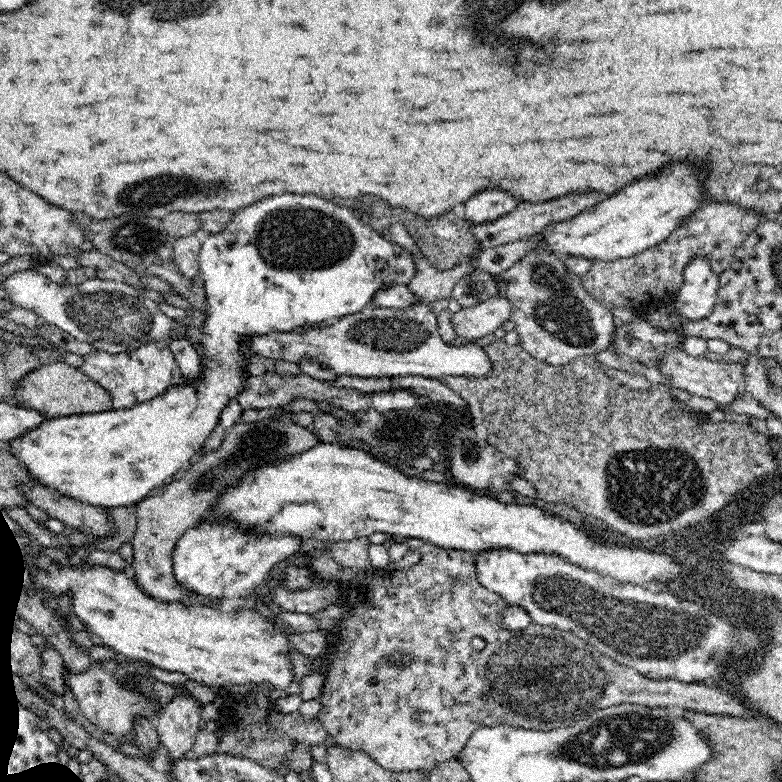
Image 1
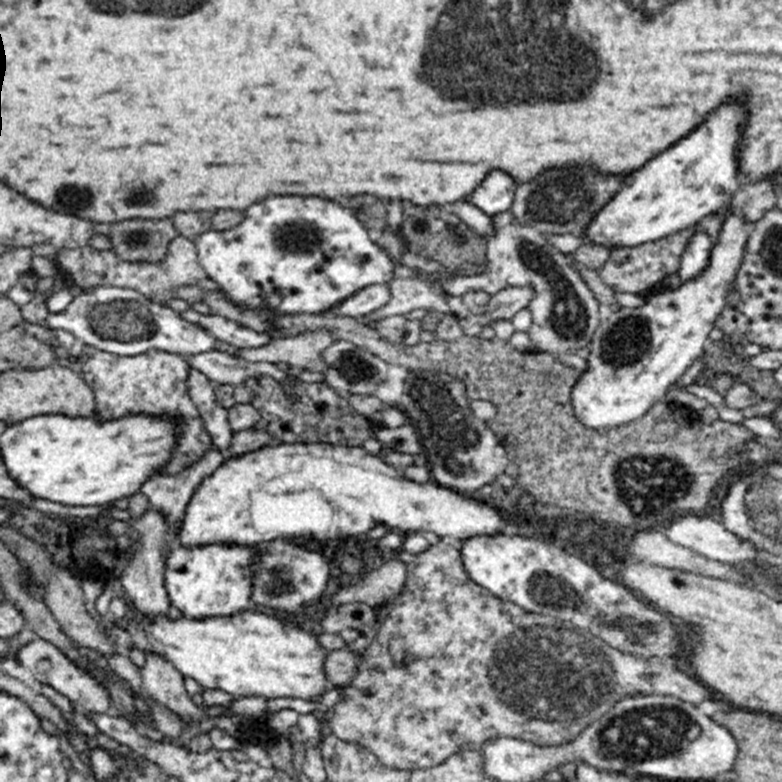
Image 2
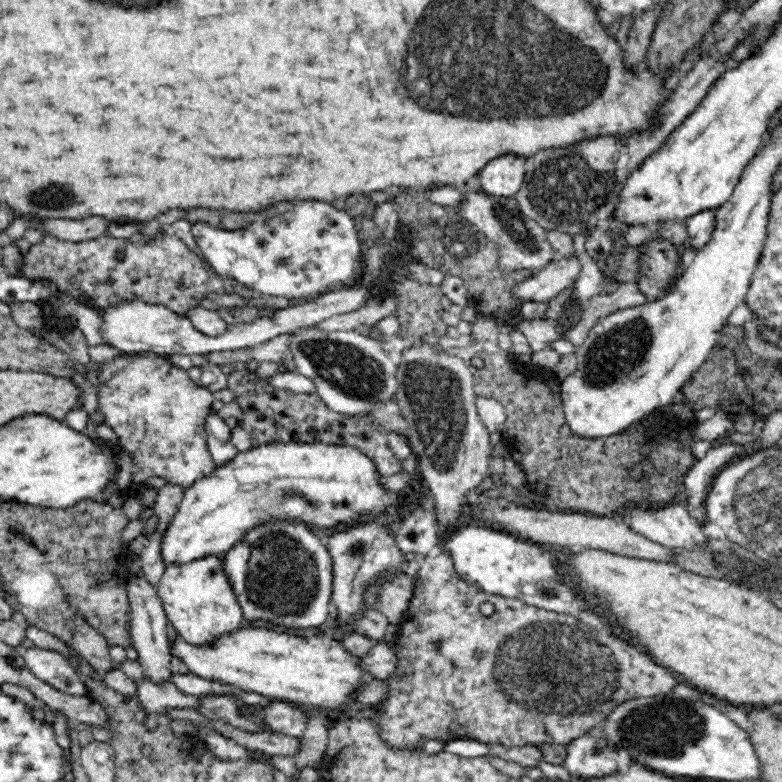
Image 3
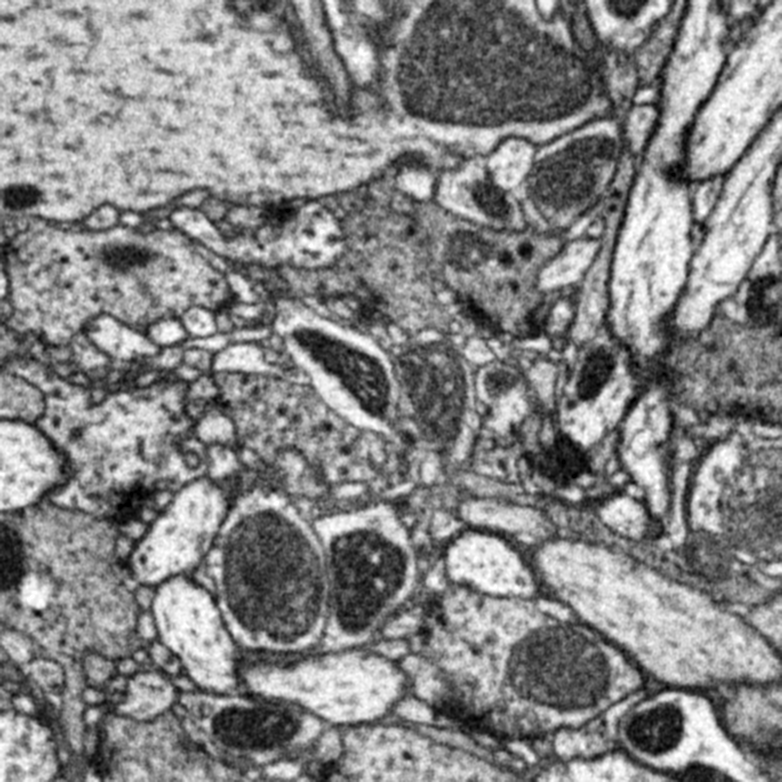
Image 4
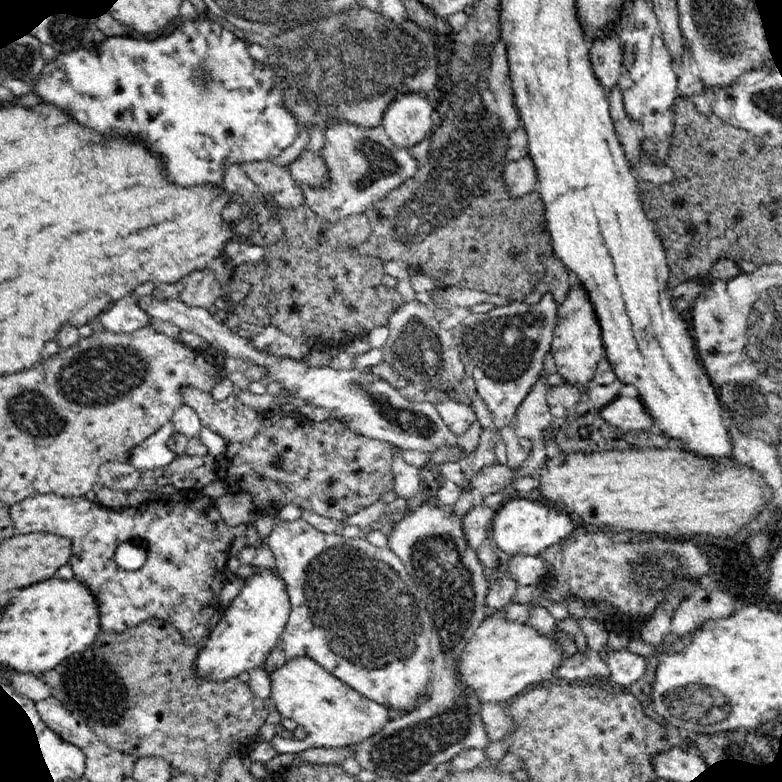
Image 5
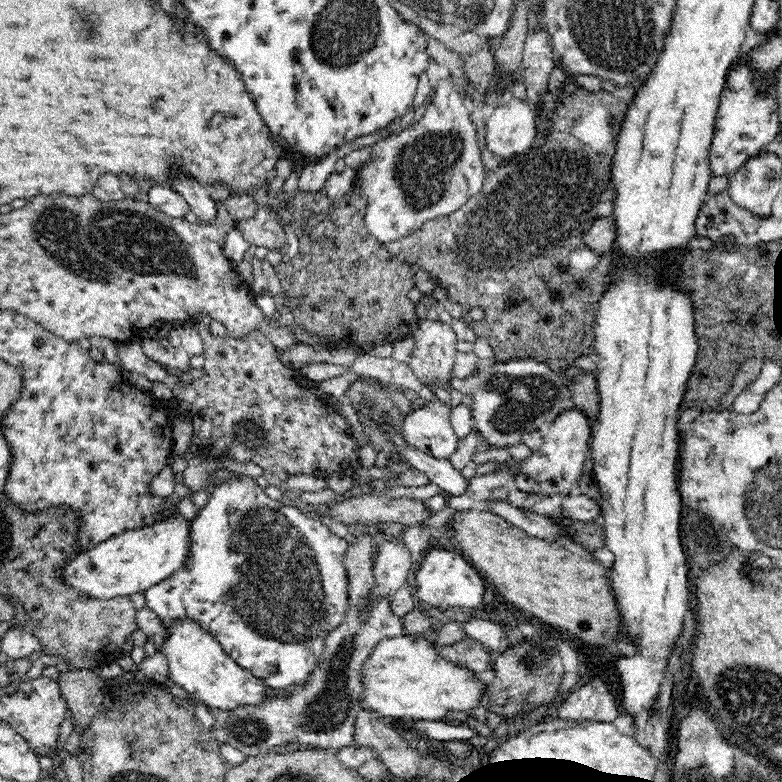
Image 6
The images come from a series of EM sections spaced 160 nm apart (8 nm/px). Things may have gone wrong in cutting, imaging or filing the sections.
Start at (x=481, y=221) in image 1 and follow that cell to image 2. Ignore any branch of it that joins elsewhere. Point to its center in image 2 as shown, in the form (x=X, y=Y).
(x=495, y=196)

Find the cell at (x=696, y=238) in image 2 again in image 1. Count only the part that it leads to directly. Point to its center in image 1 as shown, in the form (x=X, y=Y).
(x=697, y=299)

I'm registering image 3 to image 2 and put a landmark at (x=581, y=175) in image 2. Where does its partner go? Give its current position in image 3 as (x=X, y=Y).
(x=581, y=175)

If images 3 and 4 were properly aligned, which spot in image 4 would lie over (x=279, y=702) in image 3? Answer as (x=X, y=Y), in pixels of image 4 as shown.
(x=273, y=710)

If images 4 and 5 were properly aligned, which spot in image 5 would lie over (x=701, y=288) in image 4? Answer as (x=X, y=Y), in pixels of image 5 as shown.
(x=643, y=178)

